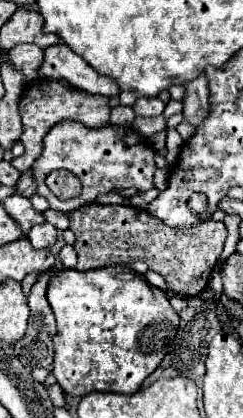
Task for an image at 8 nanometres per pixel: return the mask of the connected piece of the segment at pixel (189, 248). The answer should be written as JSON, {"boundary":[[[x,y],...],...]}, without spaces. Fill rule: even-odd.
{"boundary":[[[194,193],[188,206],[201,217],[199,225],[191,229],[171,229],[163,221],[151,217],[147,211],[127,205],[99,205],[91,203],[71,213],[71,231],[75,233],[75,251],[79,257],[77,271],[89,271],[93,267],[105,267],[107,263],[145,261],[149,269],[157,271],[167,283],[167,297],[195,297],[207,283],[209,275],[223,251],[227,228],[221,221],[205,220],[207,198]]]}

